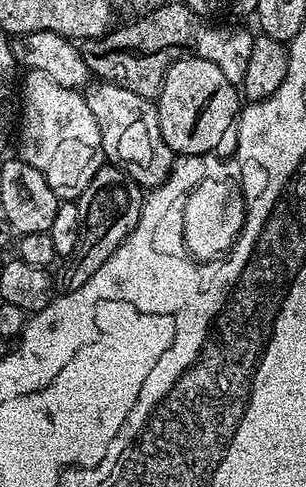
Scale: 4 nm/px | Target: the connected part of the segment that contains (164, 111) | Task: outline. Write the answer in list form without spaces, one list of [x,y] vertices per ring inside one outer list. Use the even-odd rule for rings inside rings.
[[[184,55],[169,67],[157,98],[161,135],[171,152],[180,158],[198,159],[214,154],[223,136],[230,134],[236,124],[241,112],[239,101],[241,93],[237,85],[225,77],[216,63],[196,55]]]

